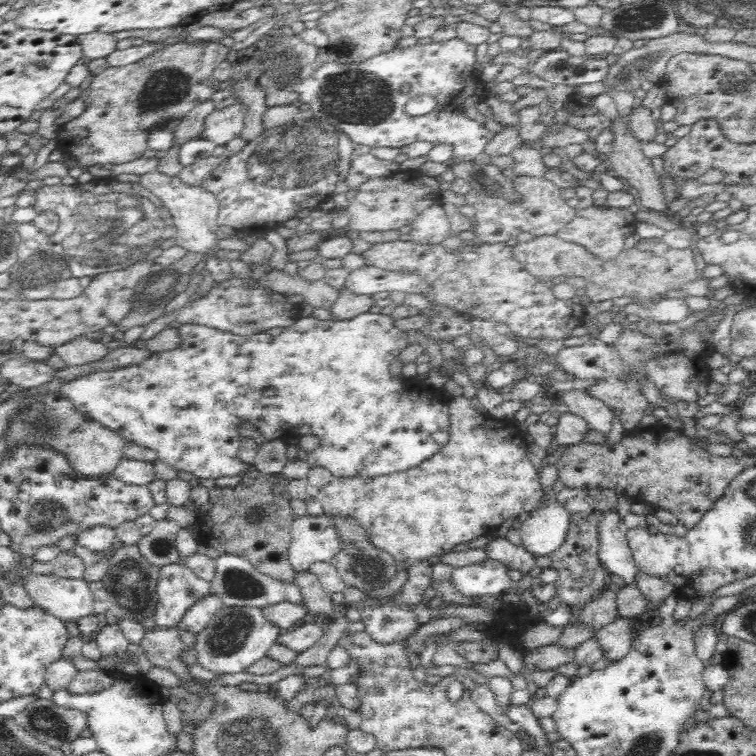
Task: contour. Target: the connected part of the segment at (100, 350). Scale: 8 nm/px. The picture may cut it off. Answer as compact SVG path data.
M83 335L58 346L54 352L62 358L67 367L74 367L96 362L104 358L109 350L106 345L97 340L87 339Z

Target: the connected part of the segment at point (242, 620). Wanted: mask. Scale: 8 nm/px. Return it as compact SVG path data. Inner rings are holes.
M223 606L214 615L214 618L210 620L210 623L200 633L195 634L196 644L193 649L196 651L196 656L198 657L197 664L204 667L204 669L212 671L212 673L216 673L216 675L234 675L244 672L248 666L252 666L254 662L258 662L258 660L262 660L262 658L266 657L268 650L280 638L280 634L281 630L266 618L261 608Z

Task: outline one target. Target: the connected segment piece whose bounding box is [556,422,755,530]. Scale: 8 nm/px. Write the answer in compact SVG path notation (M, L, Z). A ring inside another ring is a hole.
M658 422L643 430L626 430L618 444L572 445L558 459L556 467L559 479L568 488L612 489L636 502L649 503L656 509L672 512L690 530L700 522L710 506L724 496L733 478L754 465L748 456L738 458L709 454L702 444L692 442L682 431Z

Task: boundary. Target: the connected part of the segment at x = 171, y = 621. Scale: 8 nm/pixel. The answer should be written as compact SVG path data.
M166 564L159 567L158 606L154 620L159 628L166 629L180 625L186 610L211 594L211 584L194 574L186 565Z

